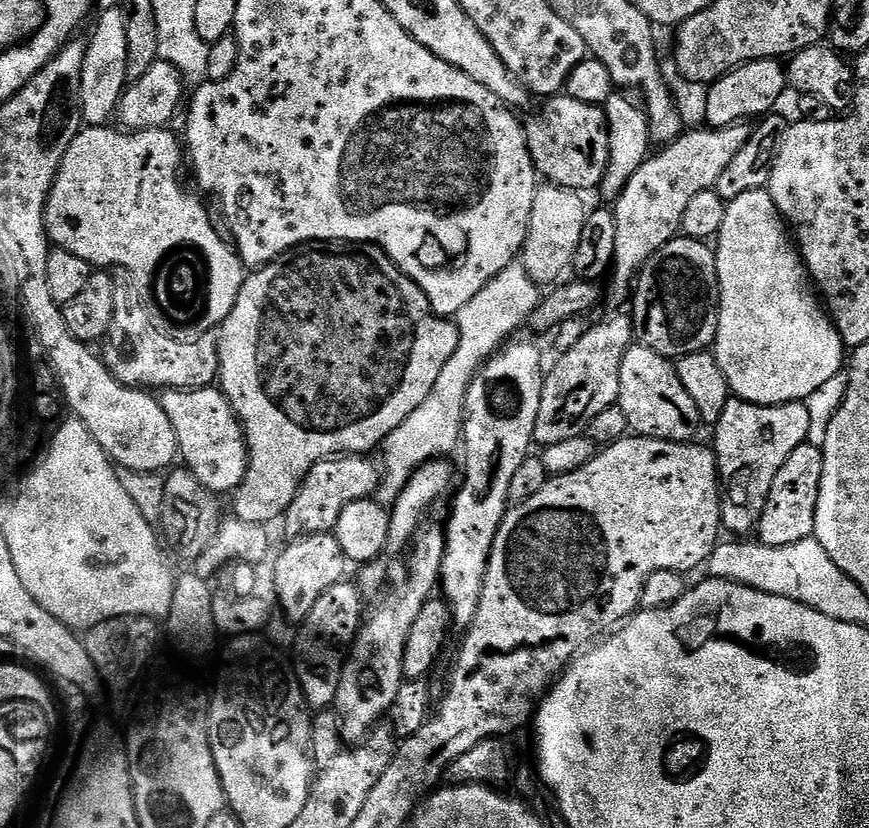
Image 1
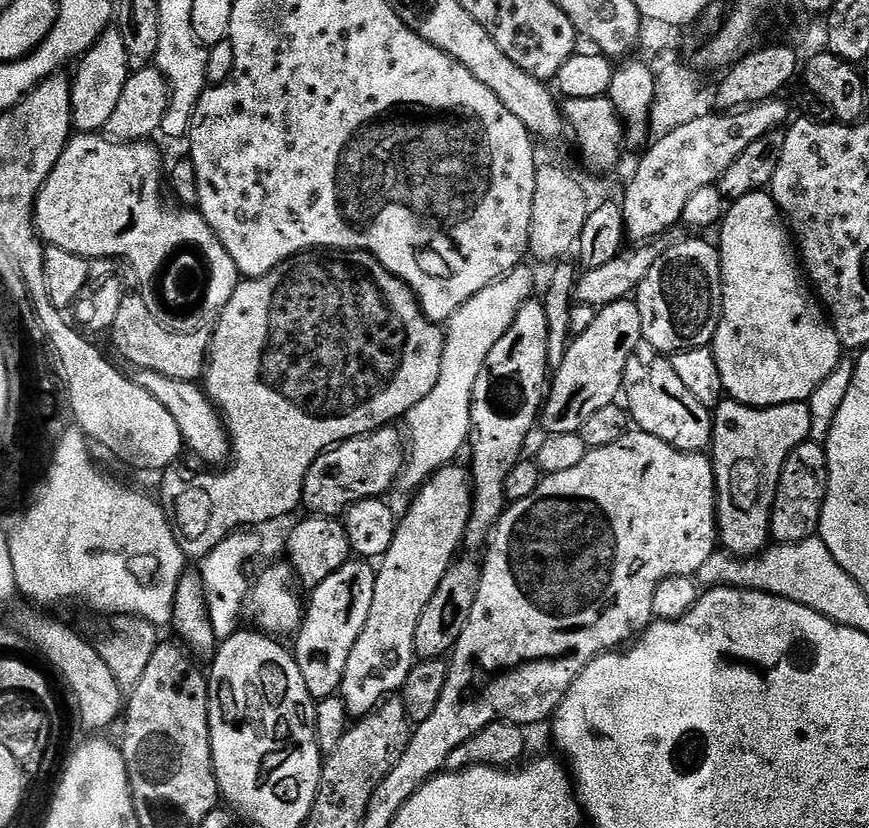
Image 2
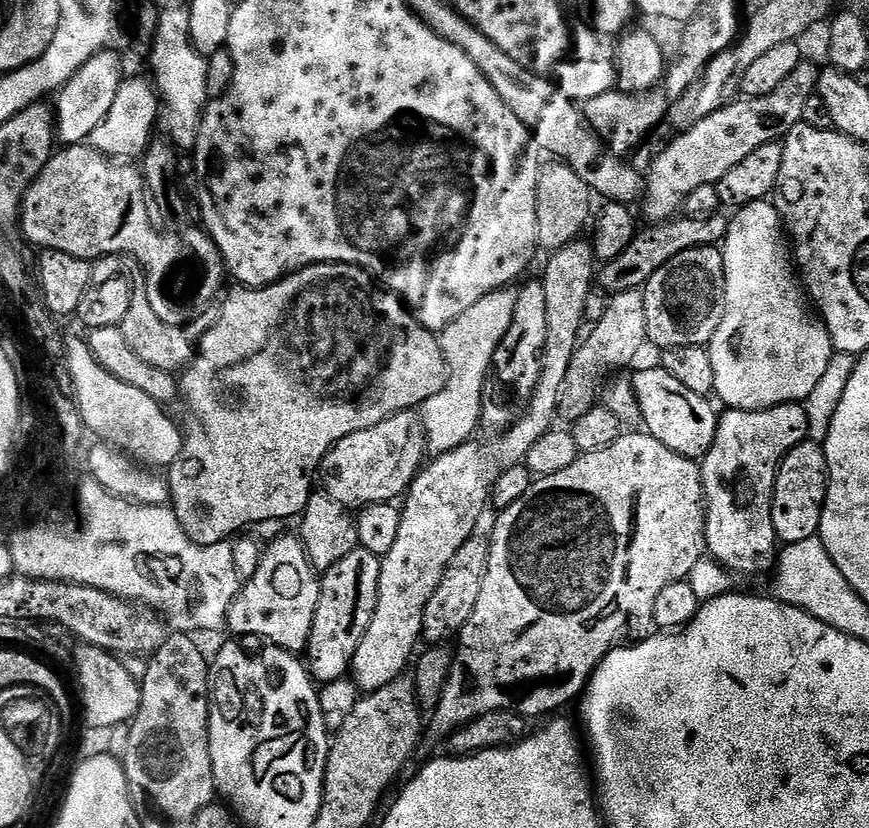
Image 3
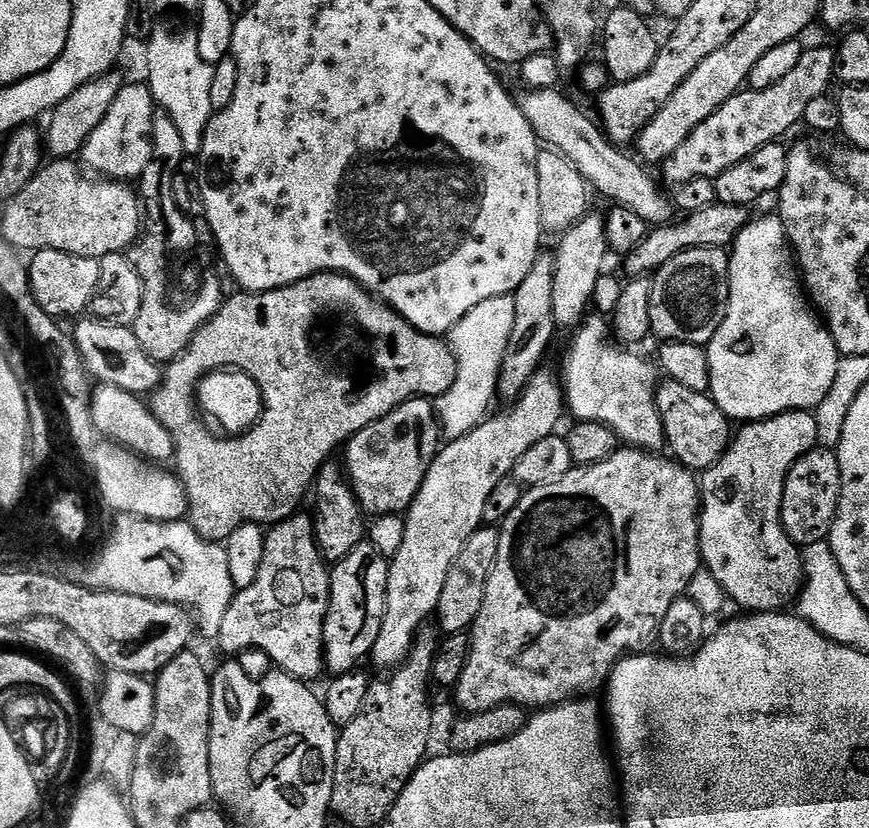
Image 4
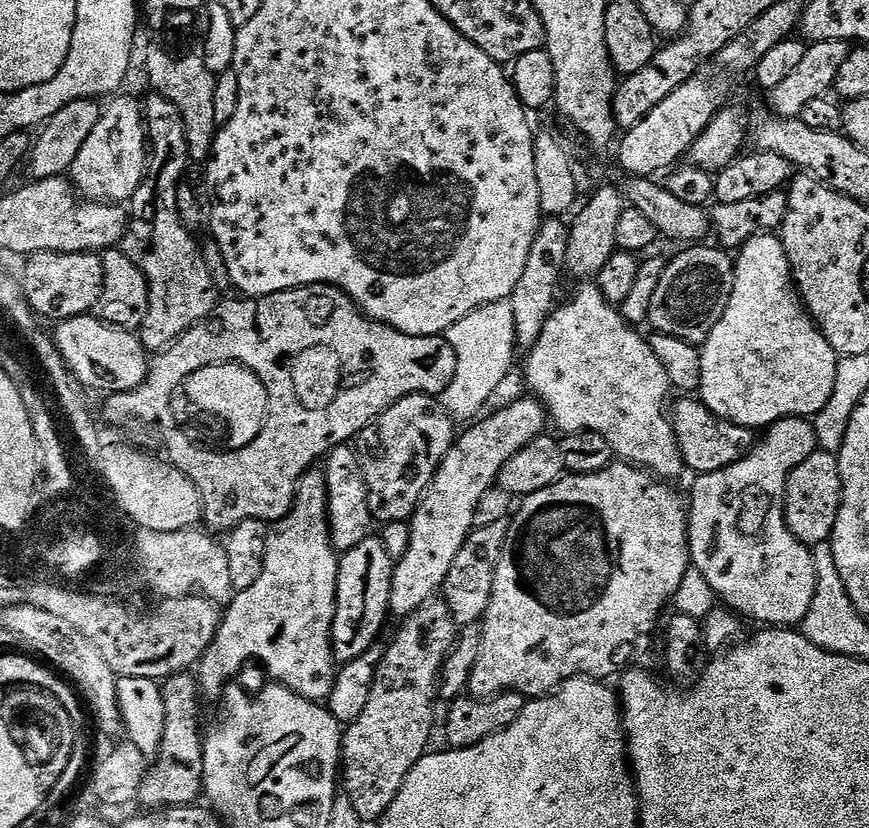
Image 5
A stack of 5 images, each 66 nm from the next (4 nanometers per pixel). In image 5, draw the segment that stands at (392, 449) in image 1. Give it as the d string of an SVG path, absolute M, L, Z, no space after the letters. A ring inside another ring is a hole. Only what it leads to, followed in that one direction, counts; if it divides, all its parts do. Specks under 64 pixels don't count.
M499 300L475 308L466 314L466 318L448 329L446 339L450 346L454 346L457 370L454 382L450 382L450 386L446 386L442 393L442 403L449 416L457 421L472 422L485 411L483 408L487 406L488 399L499 390L500 383L507 378L508 371L512 368L512 359L518 355L516 323L511 303Z

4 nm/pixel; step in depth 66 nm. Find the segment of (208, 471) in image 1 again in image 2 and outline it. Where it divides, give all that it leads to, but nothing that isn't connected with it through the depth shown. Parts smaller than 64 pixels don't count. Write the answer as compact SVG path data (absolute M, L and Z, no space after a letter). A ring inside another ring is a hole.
M141 368L135 373L134 379L138 386L142 386L150 394L154 394L154 398L158 398L158 402L162 402L162 406L166 406L166 410L170 410L174 422L178 422L178 430L182 430L185 449L189 453L192 451L204 463L201 465L220 466L229 459L228 430L224 427L217 405L208 399L199 383L190 380L171 380L166 378L166 374L158 374L154 370L145 368Z

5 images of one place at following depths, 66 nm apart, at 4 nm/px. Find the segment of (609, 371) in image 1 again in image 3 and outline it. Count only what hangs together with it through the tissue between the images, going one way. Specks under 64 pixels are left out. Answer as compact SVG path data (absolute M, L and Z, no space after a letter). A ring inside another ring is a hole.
M626 290L617 292L612 300L603 305L599 320L591 325L592 333L581 339L574 358L570 362L570 370L566 374L566 382L562 386L562 394L558 402L557 417L561 421L571 422L582 418L591 408L597 407L602 389L605 387L604 375L608 367L624 368L640 352L640 347L648 344L646 330L646 302L643 291Z

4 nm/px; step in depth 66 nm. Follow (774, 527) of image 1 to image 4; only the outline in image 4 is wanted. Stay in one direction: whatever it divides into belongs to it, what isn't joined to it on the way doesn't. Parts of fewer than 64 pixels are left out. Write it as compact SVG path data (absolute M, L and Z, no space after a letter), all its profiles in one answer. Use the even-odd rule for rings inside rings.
M817 446L808 452L786 474L782 490L782 510L780 521L788 537L797 546L807 546L827 540L836 517L836 507L840 501L840 467L835 451Z

